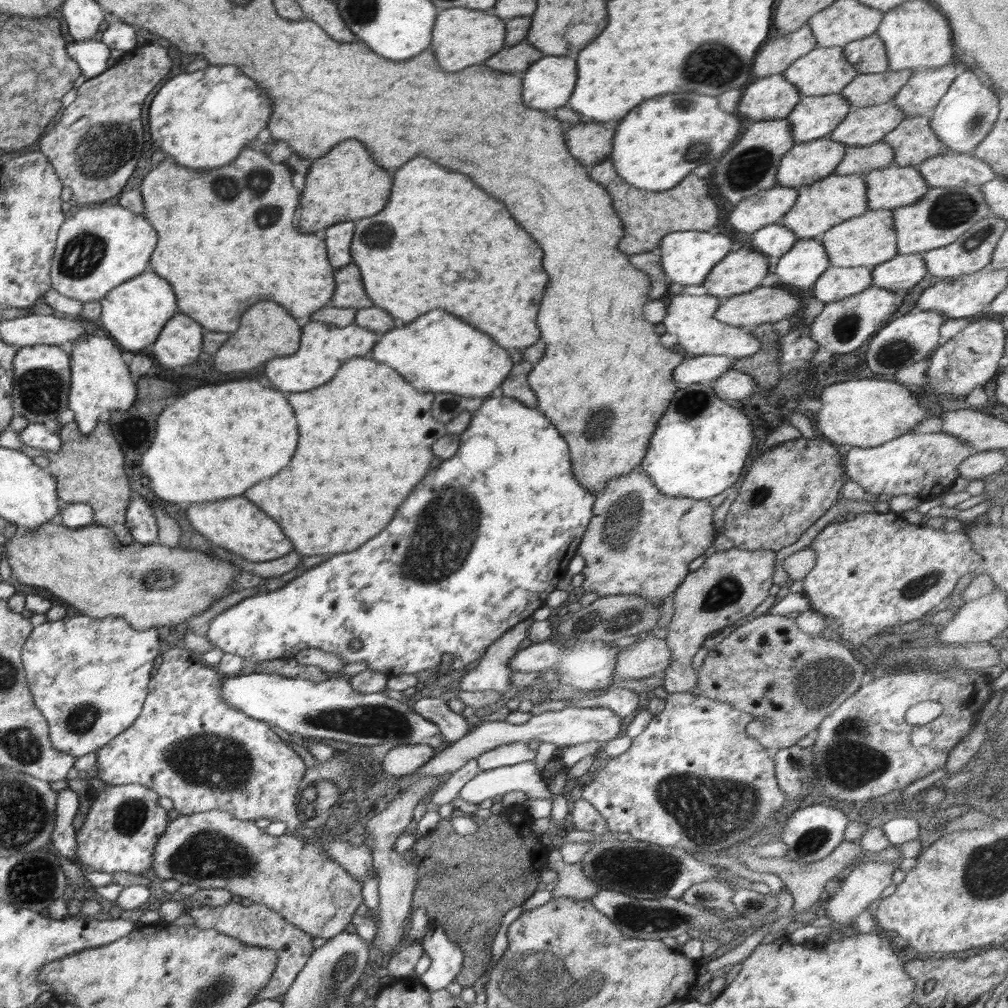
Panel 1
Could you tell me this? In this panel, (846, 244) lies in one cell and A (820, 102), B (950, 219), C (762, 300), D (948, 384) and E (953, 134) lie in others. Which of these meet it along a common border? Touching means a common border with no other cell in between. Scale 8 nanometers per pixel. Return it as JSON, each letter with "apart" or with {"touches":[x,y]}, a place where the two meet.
{"A":"apart","B":{"touches":[894,230]},"C":"apart","D":"apart","E":"apart"}

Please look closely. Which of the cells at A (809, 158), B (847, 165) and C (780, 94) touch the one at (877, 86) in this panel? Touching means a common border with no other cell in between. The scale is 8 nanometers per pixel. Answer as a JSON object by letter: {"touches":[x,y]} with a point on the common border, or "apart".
{"A":"apart","B":"apart","C":"apart"}

